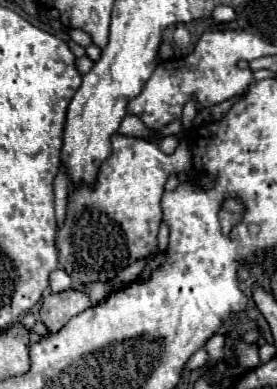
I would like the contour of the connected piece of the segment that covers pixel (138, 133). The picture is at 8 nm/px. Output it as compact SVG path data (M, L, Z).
M126 115L120 123L118 133L122 135L130 135L130 137L150 137L150 129L136 117L136 115Z

